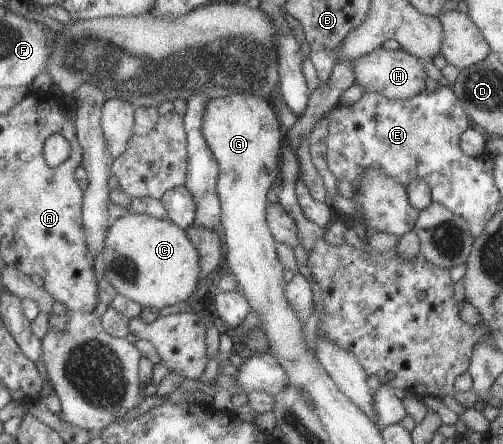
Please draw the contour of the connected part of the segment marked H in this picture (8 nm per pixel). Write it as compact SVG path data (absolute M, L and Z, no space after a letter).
M378 47L372 49L372 52L362 55L358 60L354 60L354 83L360 85L362 90L366 92L378 93L392 100L412 98L420 91L425 90L424 80L427 76L424 71L424 63L425 61L408 54L402 48L389 51Z

